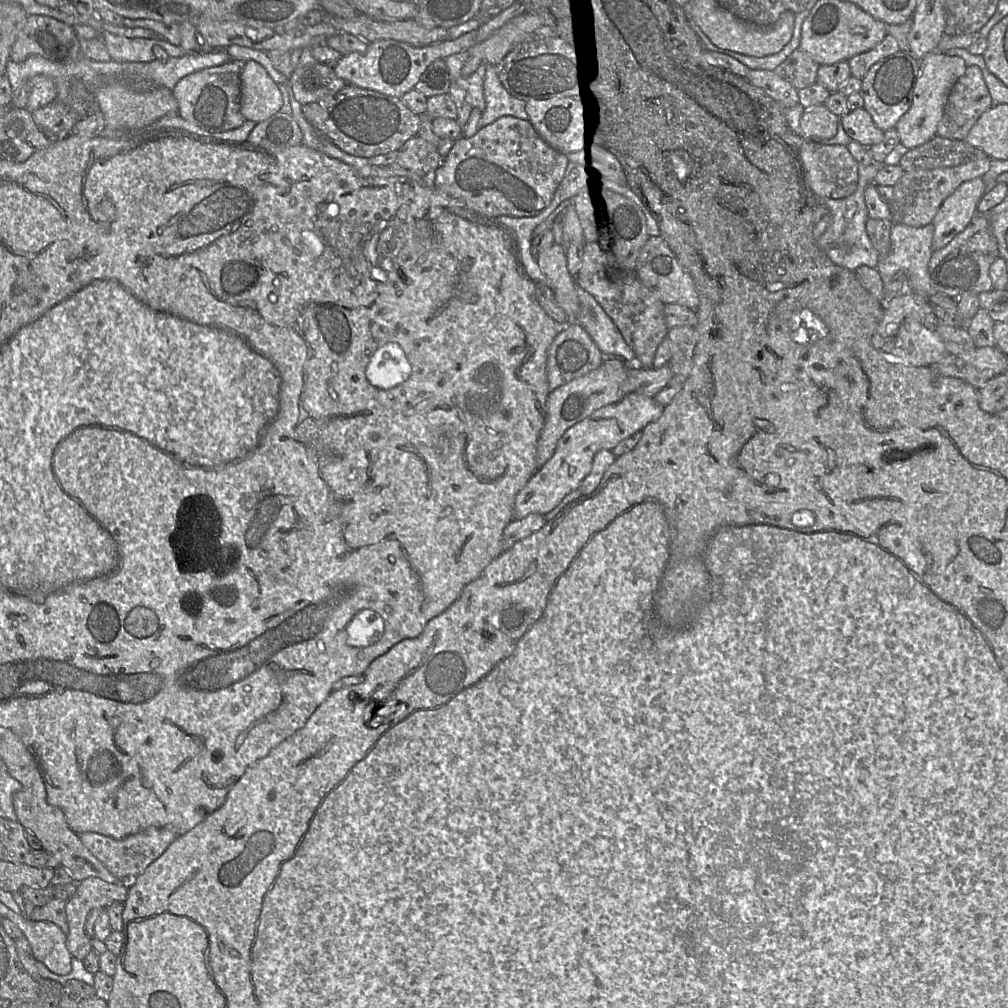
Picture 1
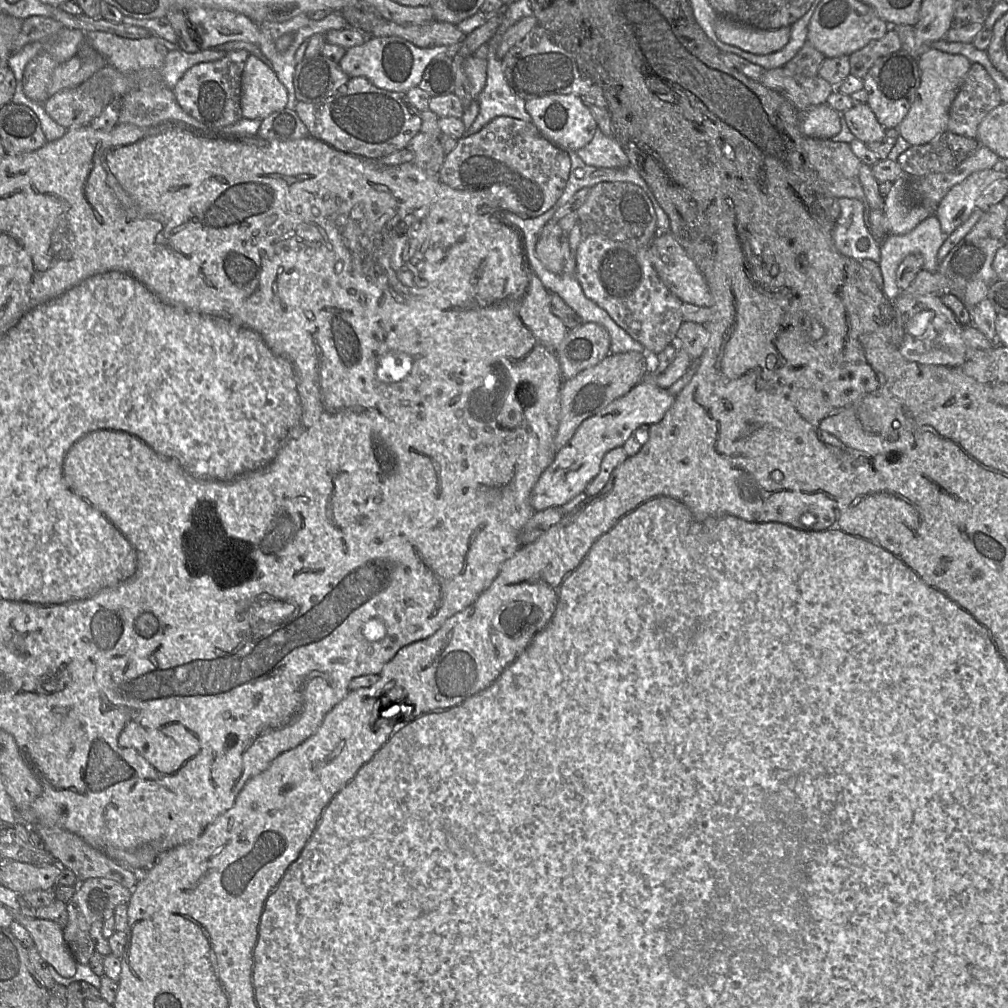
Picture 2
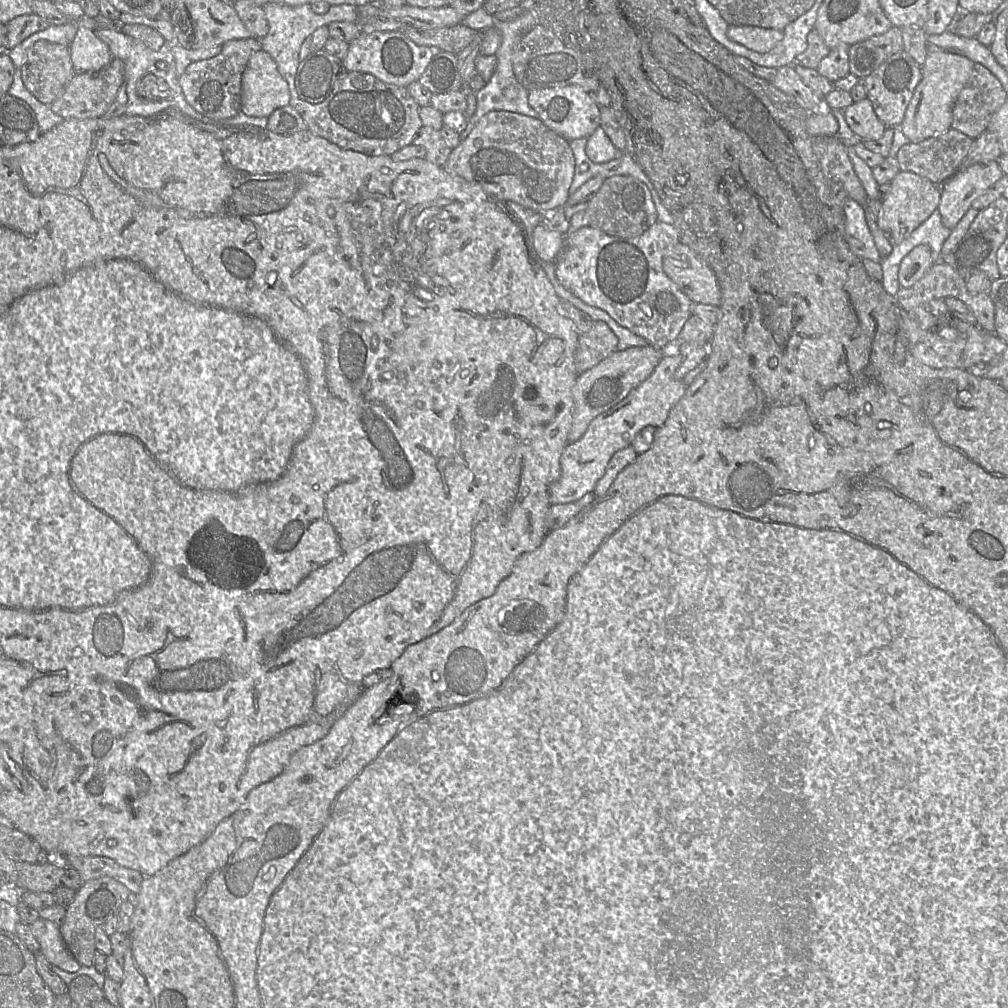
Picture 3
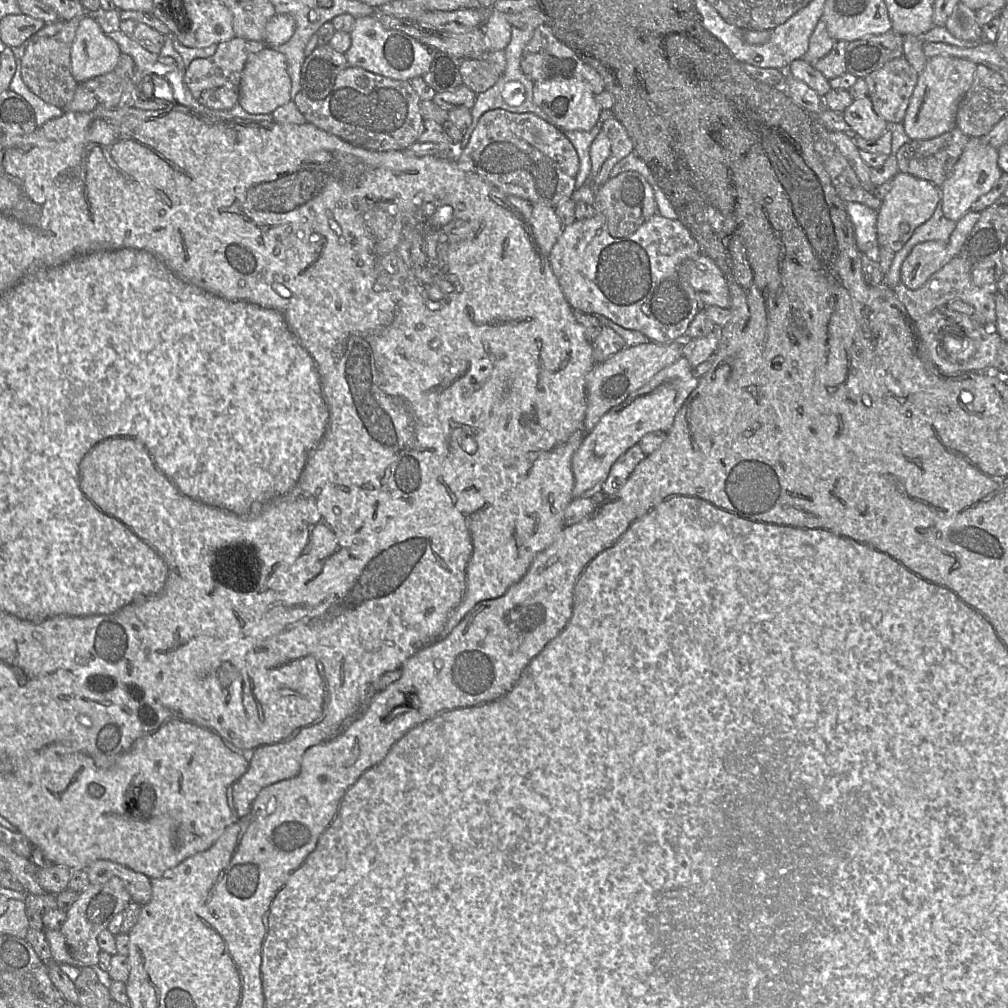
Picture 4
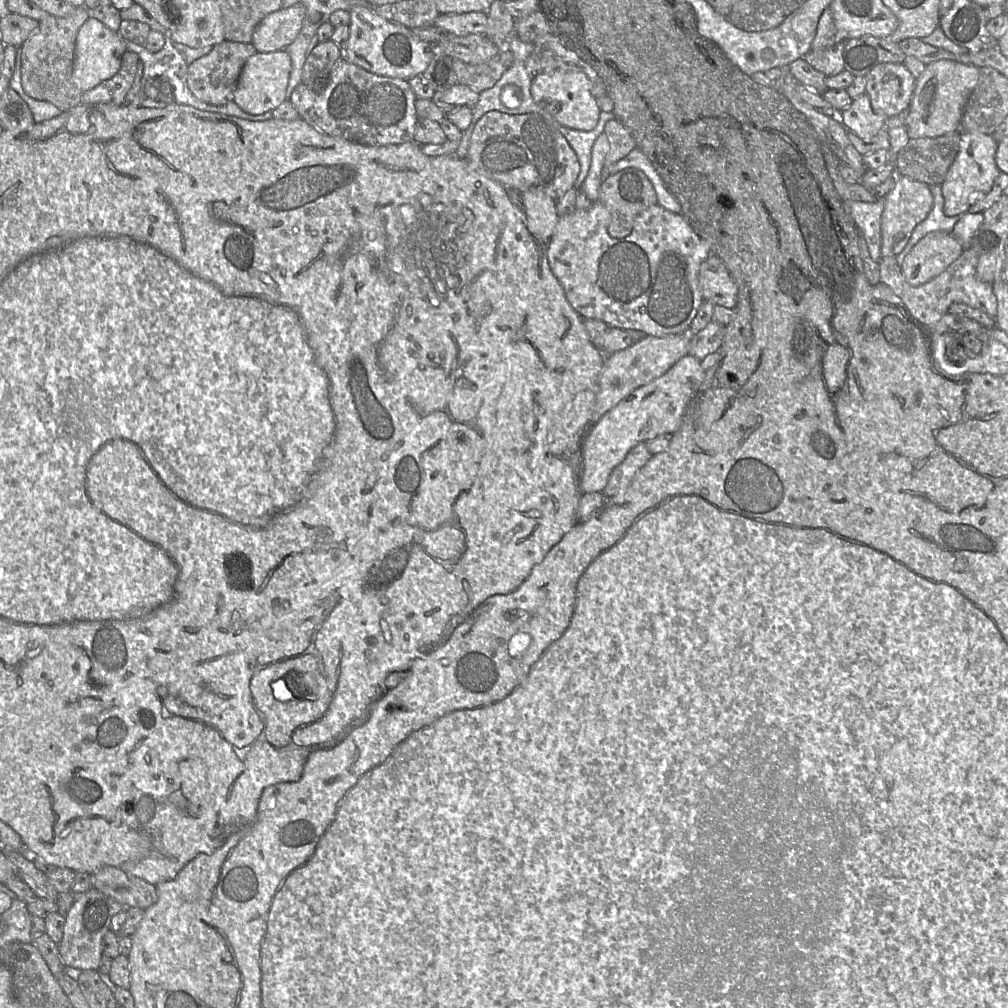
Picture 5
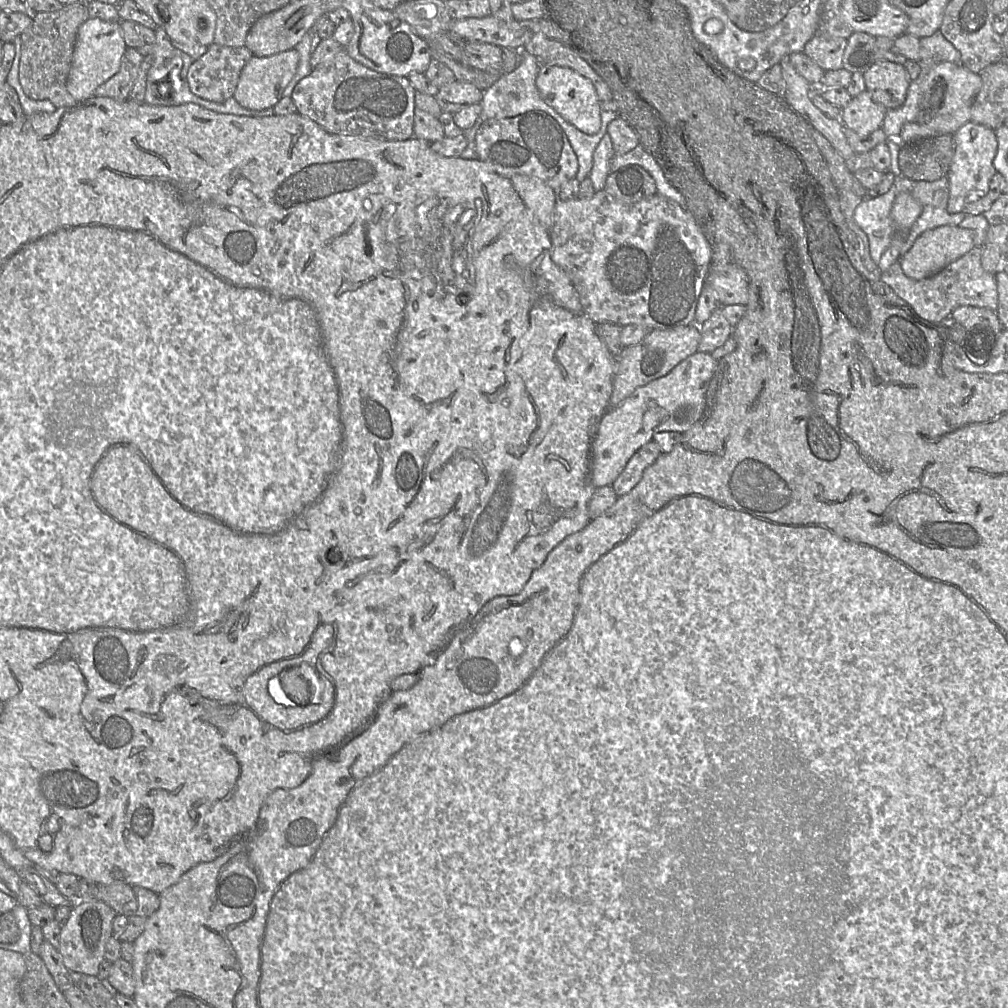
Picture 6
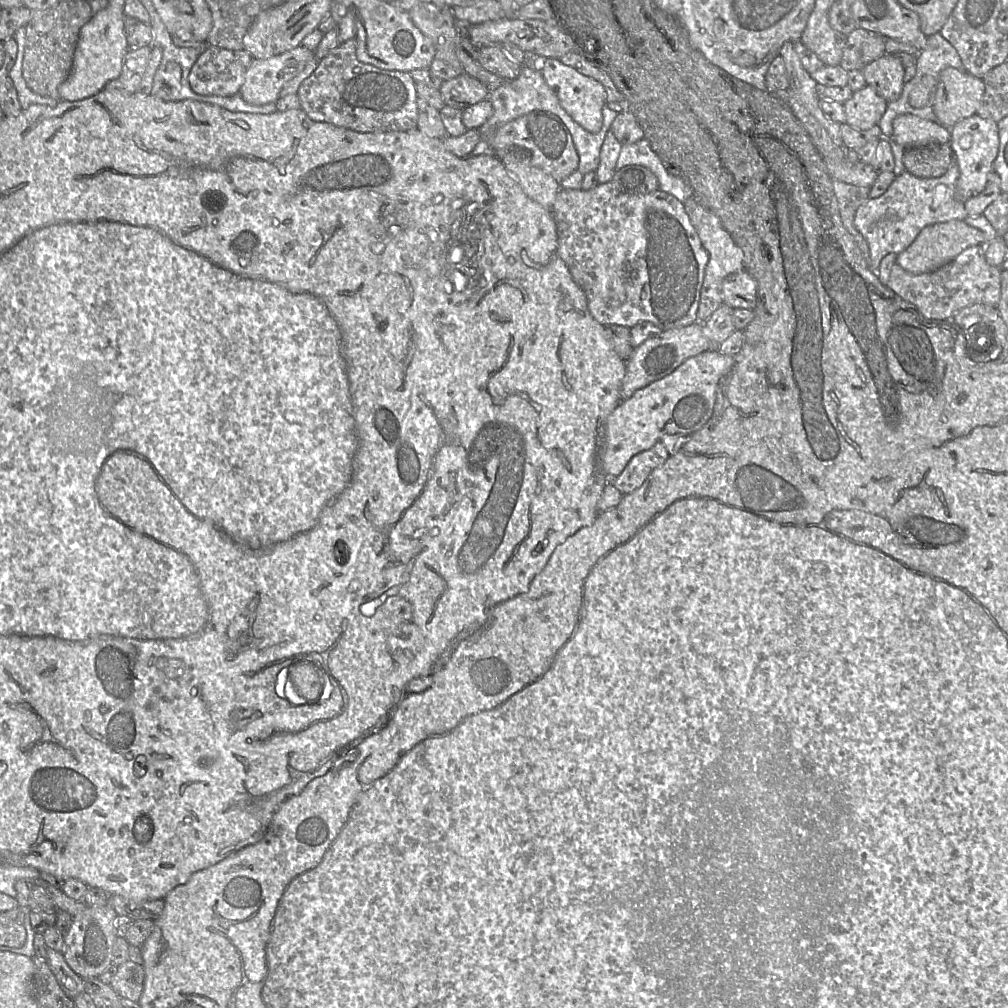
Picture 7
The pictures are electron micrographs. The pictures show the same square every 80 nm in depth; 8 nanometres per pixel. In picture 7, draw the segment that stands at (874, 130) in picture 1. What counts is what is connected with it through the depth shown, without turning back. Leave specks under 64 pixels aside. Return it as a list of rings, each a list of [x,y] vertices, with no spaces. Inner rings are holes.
[[[865,85],[843,103],[845,123],[858,130],[869,130],[878,125],[887,105],[888,102],[874,88]]]

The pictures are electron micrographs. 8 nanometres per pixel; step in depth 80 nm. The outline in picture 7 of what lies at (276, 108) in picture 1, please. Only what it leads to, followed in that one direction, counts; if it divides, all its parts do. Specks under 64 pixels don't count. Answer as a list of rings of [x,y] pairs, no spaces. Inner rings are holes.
[[[301,45],[266,59],[254,58],[239,94],[256,106],[276,102],[285,83],[302,72],[311,59],[316,59],[314,51]]]

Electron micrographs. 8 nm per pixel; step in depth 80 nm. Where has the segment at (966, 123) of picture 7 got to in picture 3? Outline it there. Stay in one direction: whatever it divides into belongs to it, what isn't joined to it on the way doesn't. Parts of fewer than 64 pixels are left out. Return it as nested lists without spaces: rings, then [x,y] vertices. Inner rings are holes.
[[[997,160],[959,169],[940,186],[938,209],[942,224],[953,230],[972,207],[972,202],[1003,175]]]

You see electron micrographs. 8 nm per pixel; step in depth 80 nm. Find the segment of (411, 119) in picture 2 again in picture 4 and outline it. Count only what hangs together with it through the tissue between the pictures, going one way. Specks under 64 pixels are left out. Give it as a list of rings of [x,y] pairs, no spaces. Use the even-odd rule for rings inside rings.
[[[349,65],[337,74],[333,88],[325,98],[313,100],[300,91],[293,100],[308,123],[352,145],[373,151],[404,150],[417,141],[424,122],[420,113],[421,101],[409,81],[391,79]]]

